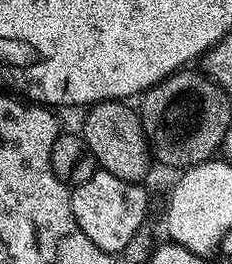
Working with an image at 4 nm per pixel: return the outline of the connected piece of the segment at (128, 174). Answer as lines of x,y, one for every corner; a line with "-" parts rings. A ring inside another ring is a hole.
101,100
98,104
89,105
85,109
80,135
86,143
86,151
93,156
101,171
120,178
126,184
142,184
150,172
152,153
139,109
130,106
125,100

